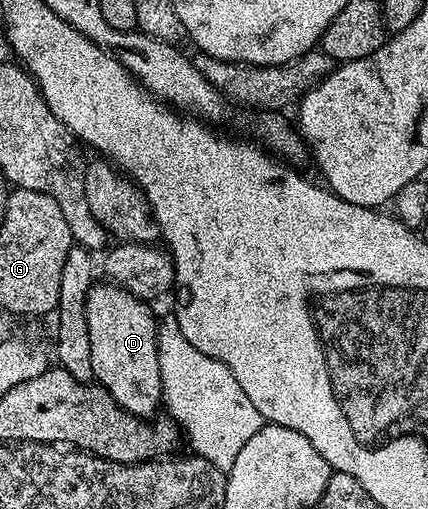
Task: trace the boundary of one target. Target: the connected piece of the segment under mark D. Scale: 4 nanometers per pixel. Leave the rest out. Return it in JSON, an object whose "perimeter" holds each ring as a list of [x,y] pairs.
{"perimeter":[[[94,284],[86,295],[86,322],[88,339],[92,342],[94,381],[104,386],[108,395],[112,395],[124,411],[134,417],[153,418],[163,404],[158,321],[147,302],[133,297],[121,285],[105,284]]]}

